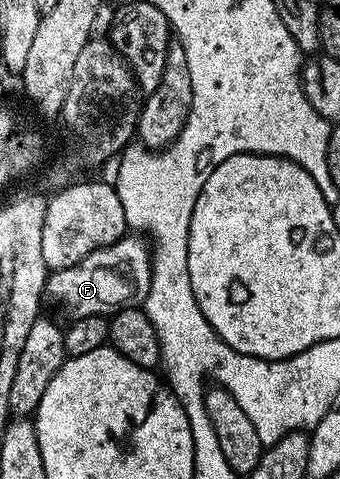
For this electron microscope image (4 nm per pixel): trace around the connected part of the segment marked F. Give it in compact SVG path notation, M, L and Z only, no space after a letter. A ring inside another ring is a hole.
M126 234L109 248L99 248L86 254L86 258L74 266L49 271L46 296L49 301L52 299L54 303L61 304L69 312L69 317L107 317L122 308L143 305L150 290L151 273L149 241L136 234Z

